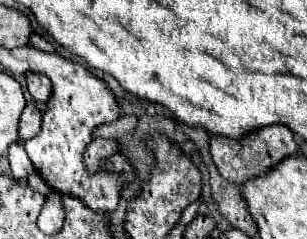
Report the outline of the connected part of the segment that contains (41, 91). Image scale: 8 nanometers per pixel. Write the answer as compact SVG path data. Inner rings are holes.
M27 74L27 90L33 96L35 102L49 102L49 98L53 96L53 82L43 76L43 74Z

